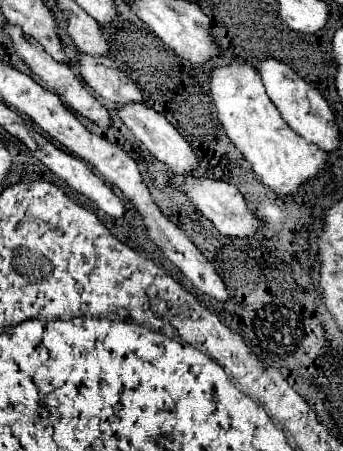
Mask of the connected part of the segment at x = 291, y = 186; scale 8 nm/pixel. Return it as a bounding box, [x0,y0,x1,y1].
[209,56,325,196]

